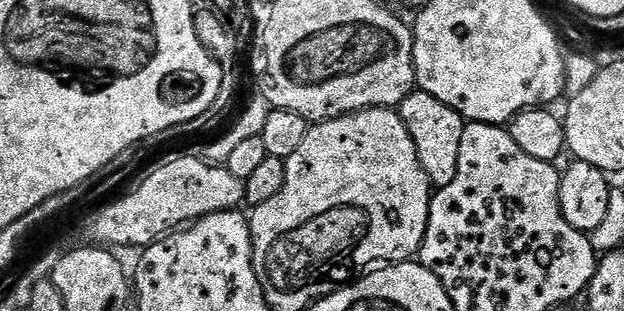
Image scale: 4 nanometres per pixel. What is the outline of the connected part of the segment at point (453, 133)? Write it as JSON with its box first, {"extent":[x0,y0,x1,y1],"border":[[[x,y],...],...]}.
{"extent":[399,91,466,189],"border":[[[420,91],[408,93],[401,100],[399,112],[411,139],[415,143],[415,151],[419,155],[419,163],[429,177],[430,186],[442,189],[455,179],[455,171],[459,171],[459,143],[463,143],[463,131],[466,120],[447,103],[439,103],[435,95],[427,95]]]}

